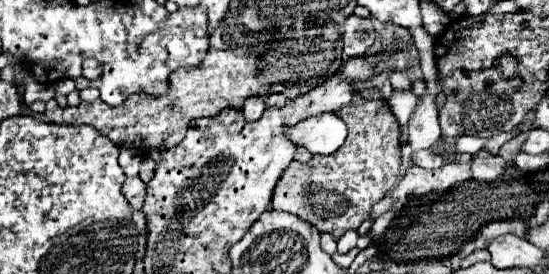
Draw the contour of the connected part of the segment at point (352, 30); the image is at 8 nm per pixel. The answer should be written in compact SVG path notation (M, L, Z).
M350 16L344 26L346 26L346 32L342 36L344 54L350 56L350 58L364 56L368 52L368 48L374 44L374 38L376 38L376 30L374 30L372 20Z

